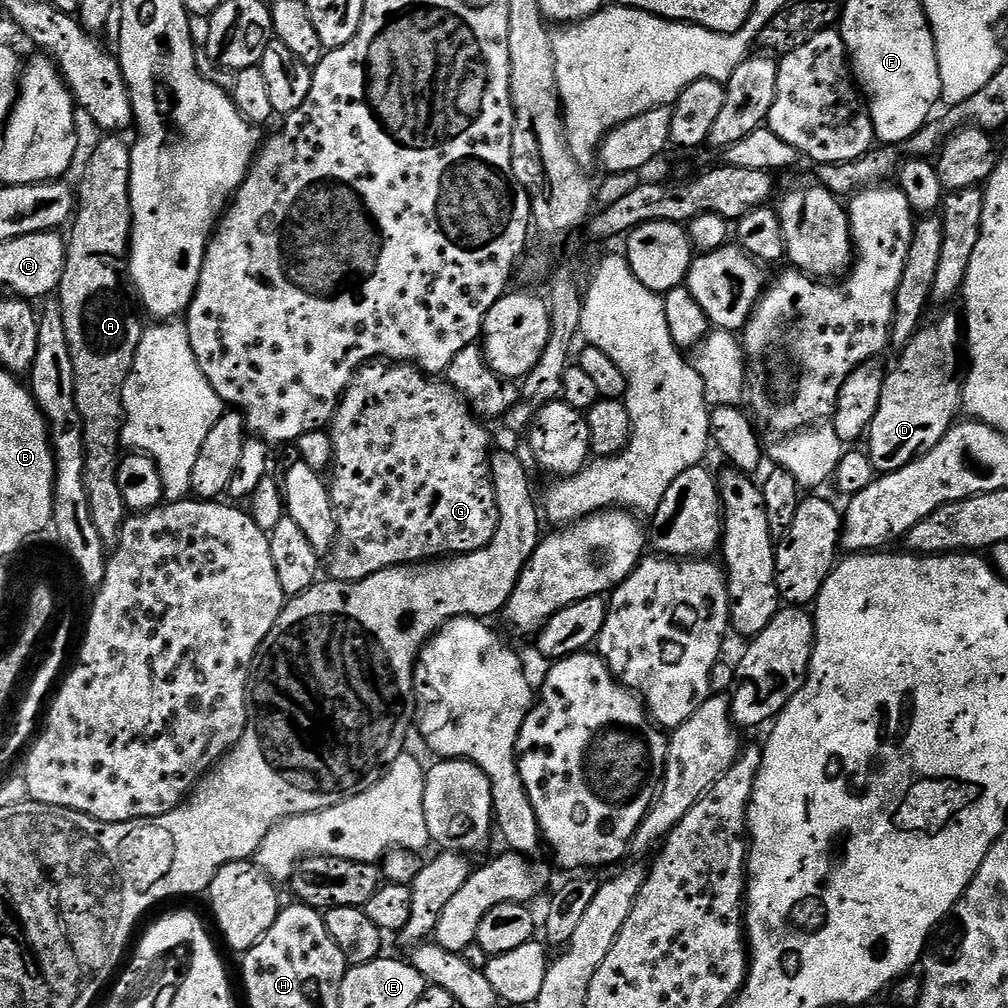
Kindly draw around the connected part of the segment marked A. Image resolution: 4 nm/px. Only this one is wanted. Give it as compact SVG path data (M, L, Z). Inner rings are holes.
M104 134L96 144L96 149L88 156L84 164L84 177L80 180L80 196L78 192L78 207L74 212L74 219L71 221L72 237L69 235L66 240L68 257L62 274L62 282L58 285L58 299L62 318L66 326L66 342L70 346L70 362L74 362L74 398L77 402L78 414L81 416L81 428L84 431L85 444L85 490L89 498L90 514L98 534L105 542L112 542L120 535L120 529L124 527L126 519L126 505L124 503L124 492L120 489L120 465L122 463L122 445L120 442L120 431L124 428L124 383L134 366L134 358L138 346L144 337L146 327L145 317L142 315L142 305L136 294L136 285L132 282L130 275L130 237L132 235L132 198L130 196L130 170L132 169L132 144L124 141L120 134Z

